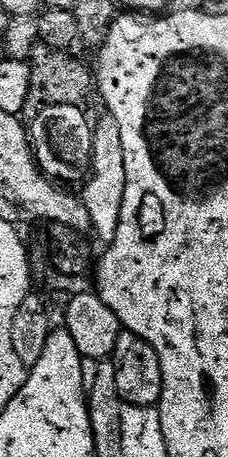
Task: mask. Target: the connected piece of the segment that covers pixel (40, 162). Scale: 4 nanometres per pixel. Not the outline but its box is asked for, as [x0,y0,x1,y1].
[29,105,94,184]

